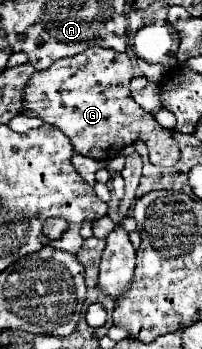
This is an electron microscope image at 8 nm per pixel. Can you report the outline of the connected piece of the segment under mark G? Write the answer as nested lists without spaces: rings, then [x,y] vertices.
[[[88,48],[78,56],[56,60],[46,72],[34,72],[24,88],[22,114],[54,124],[70,138],[74,150],[82,156],[110,160],[120,154],[122,148],[144,142],[154,166],[174,166],[180,158],[178,144],[170,130],[162,128],[152,114],[132,100],[128,88],[132,76],[134,66],[128,54],[120,54],[112,48]]]

